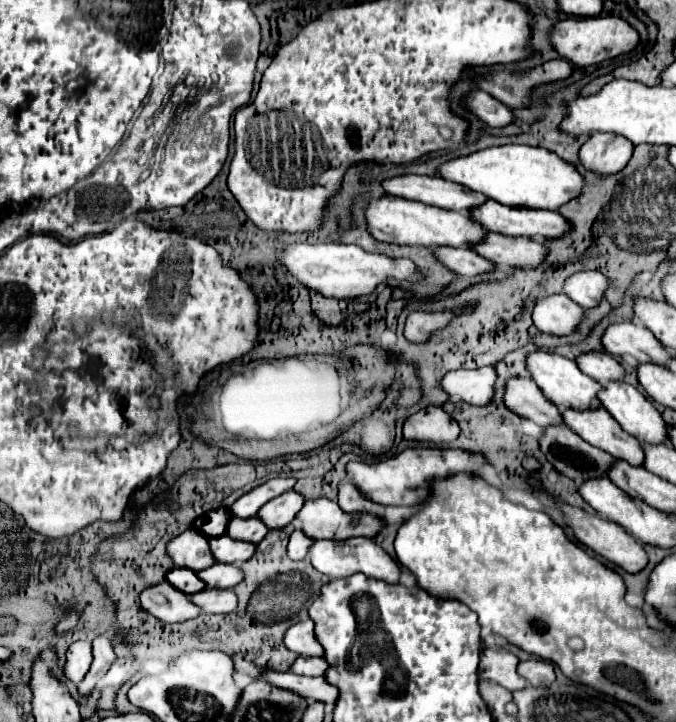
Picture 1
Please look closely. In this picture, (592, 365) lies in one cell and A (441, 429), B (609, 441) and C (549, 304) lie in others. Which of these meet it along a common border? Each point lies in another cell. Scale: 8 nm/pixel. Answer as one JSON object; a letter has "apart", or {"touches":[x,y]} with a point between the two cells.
{"A":"apart","B":"apart","C":"apart"}

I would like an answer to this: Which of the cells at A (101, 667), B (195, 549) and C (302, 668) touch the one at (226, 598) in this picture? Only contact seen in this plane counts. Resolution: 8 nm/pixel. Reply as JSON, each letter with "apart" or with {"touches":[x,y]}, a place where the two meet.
{"A":"apart","B":"apart","C":"apart"}

